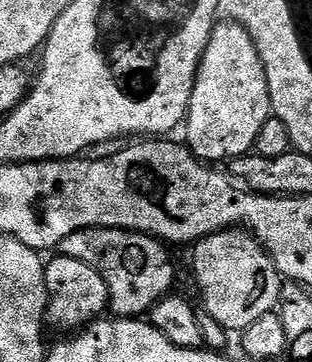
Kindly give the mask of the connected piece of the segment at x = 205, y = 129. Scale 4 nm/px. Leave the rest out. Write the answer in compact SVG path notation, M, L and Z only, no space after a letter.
M218 22L201 58L195 89L191 93L187 126L184 128L189 150L209 165L221 165L248 155L257 146L259 129L263 129L270 117L263 61L247 29L237 23Z

